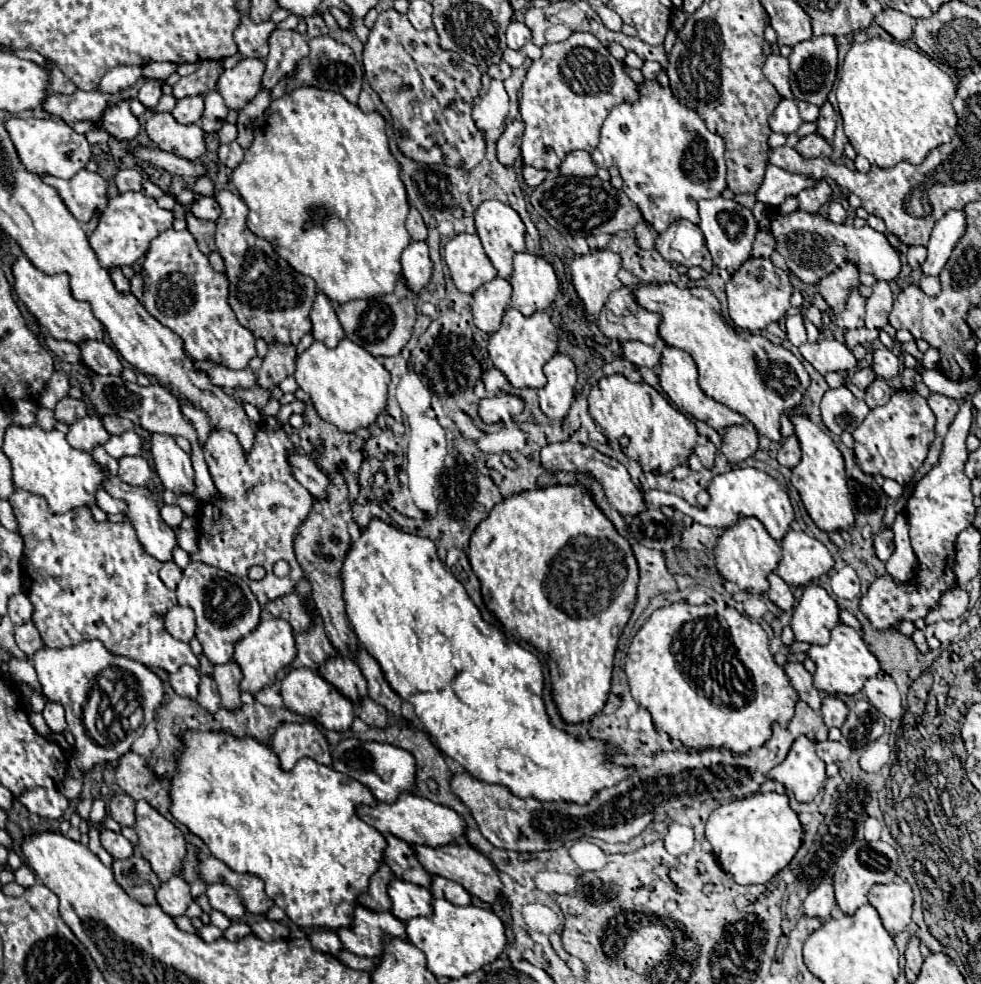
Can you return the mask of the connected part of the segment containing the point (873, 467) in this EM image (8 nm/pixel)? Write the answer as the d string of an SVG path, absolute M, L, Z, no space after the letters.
M895 391L887 405L871 409L865 421L853 431L853 451L857 465L863 473L883 479L893 479L907 485L913 473L923 465L929 445L935 437L935 413L927 401L915 391Z

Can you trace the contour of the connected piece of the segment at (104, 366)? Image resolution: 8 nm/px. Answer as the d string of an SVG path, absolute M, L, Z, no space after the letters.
M83 339L79 343L79 351L81 351L81 363L91 371L95 371L97 375L121 375L123 367L119 355L105 341Z

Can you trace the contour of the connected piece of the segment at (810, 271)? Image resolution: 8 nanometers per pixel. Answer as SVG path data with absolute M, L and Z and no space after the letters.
M795 211L791 215L773 213L771 215L771 233L777 239L777 251L787 261L791 273L795 273L803 283L817 283L829 271L839 267L845 259L857 263L859 271L871 273L875 279L893 281L895 279L895 263L899 263L897 249L891 247L887 237L869 225L855 229L851 225L837 225L827 221L821 215L809 215L803 211Z

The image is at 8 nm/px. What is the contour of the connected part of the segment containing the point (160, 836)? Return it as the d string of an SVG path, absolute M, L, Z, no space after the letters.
M137 801L135 817L137 817L137 821L135 821L133 829L137 831L137 837L139 837L139 843L137 843L139 855L145 857L151 863L159 881L165 881L165 879L173 877L181 869L181 861L187 853L185 835L181 833L179 827L175 827L171 821L167 821L163 815L159 815L147 801Z

